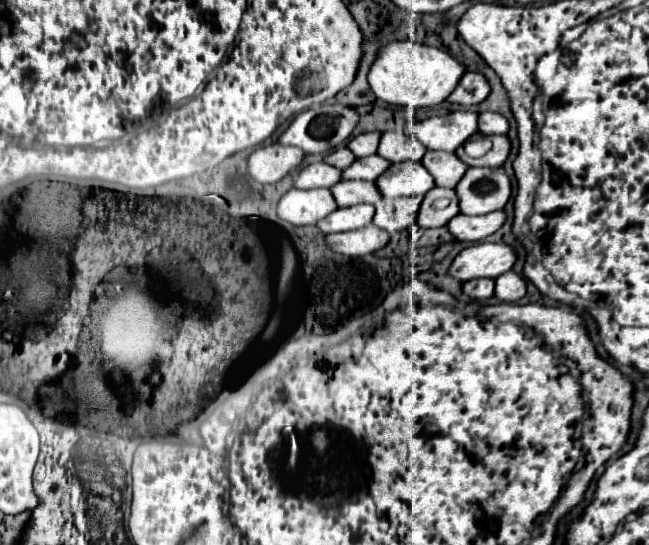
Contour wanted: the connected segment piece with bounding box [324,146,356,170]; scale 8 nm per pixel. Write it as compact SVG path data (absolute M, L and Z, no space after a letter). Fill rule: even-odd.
M340 146L340 148L336 148L334 152L330 152L324 160L326 160L328 164L344 170L344 168L348 168L356 158L354 158L354 154L350 154L350 150L348 150L346 146Z

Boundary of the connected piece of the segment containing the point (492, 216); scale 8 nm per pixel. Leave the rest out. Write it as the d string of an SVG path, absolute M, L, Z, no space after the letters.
M498 210L498 212L490 212L484 216L466 216L466 214L458 214L448 222L448 230L452 232L452 236L456 240L462 242L480 242L486 236L494 234L506 220L506 212Z

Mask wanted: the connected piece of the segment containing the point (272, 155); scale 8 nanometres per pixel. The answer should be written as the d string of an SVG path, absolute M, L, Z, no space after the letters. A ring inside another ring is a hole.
M280 142L260 146L248 158L248 174L260 184L274 184L300 166L302 158L304 152L296 146L282 146Z

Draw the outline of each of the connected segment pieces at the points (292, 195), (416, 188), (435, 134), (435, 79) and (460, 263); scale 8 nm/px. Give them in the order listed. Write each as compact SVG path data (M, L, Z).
M328 188L288 190L278 204L278 216L294 226L310 226L334 212L338 204Z
M402 162L402 164L392 164L378 180L376 180L380 192L384 198L407 198L407 197L419 197L424 199L424 194L428 190L432 190L436 184L434 184L434 178L432 174L420 164L420 162Z
M458 110L448 116L426 118L418 124L408 124L406 132L416 136L428 150L456 152L472 134L478 132L478 112Z
M390 42L374 60L368 82L376 94L376 98L396 104L396 106L412 106L412 108L428 108L444 102L448 94L452 94L454 86L458 86L466 68L454 60L448 52L424 44L414 42Z
M474 244L454 258L450 276L462 282L472 278L498 278L514 266L516 256L516 248L508 244Z

